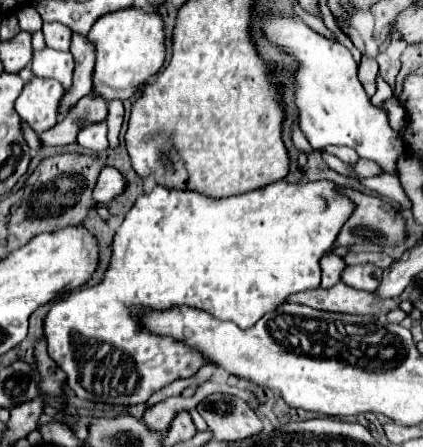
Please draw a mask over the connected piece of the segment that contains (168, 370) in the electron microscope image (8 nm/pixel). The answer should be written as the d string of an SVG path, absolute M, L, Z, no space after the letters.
M277 180L259 190L221 200L197 192L179 192L157 186L151 194L139 196L121 222L103 282L63 296L47 312L43 320L47 352L67 374L67 384L79 398L123 406L147 402L153 392L177 378L195 374L205 362L199 352L193 352L171 338L149 334L139 326L135 320L139 308L171 308L173 304L187 304L207 310L219 320L231 320L239 328L249 328L265 312L281 306L289 294L319 288L319 258L333 246L353 210L355 202L331 180L297 184Z

